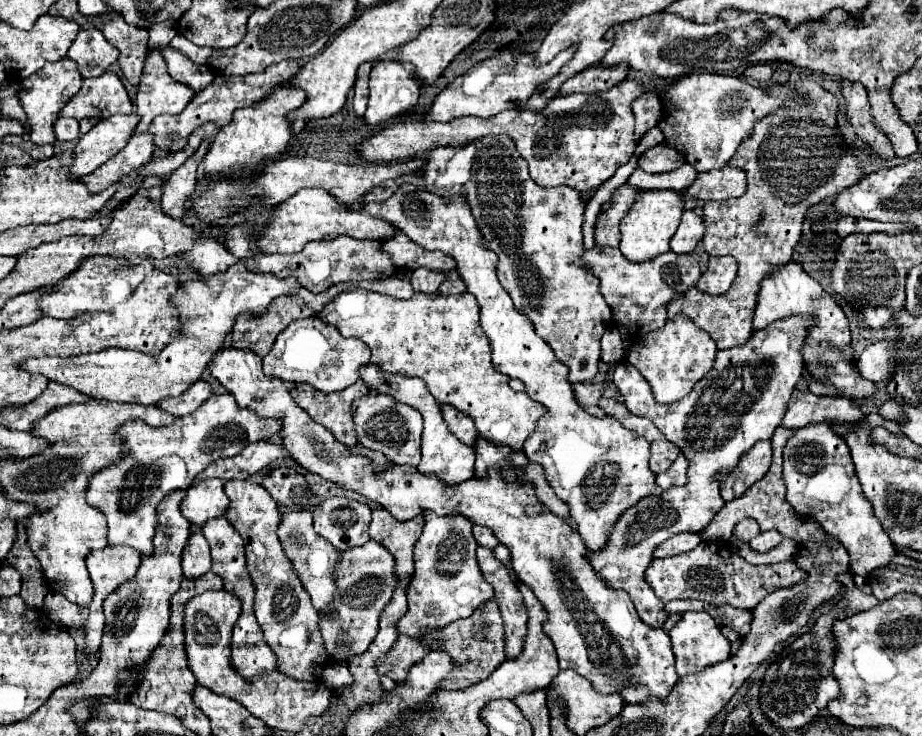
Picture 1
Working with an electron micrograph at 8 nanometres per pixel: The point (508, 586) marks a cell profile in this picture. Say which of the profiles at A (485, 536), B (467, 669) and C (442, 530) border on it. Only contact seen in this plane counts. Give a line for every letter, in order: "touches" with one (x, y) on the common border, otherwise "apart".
A: touches (485, 547)
B: touches (503, 627)
C: touches (482, 573)

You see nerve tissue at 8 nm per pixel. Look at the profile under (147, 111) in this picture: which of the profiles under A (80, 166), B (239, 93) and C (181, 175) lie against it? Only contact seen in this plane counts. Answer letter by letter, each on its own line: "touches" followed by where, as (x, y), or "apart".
A: touches (138, 121)
B: touches (170, 114)
C: apart

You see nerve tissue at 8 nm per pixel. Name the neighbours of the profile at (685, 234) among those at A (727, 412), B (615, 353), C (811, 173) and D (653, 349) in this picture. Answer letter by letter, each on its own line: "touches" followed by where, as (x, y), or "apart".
A: apart
B: apart
C: touches (704, 228)
D: apart

